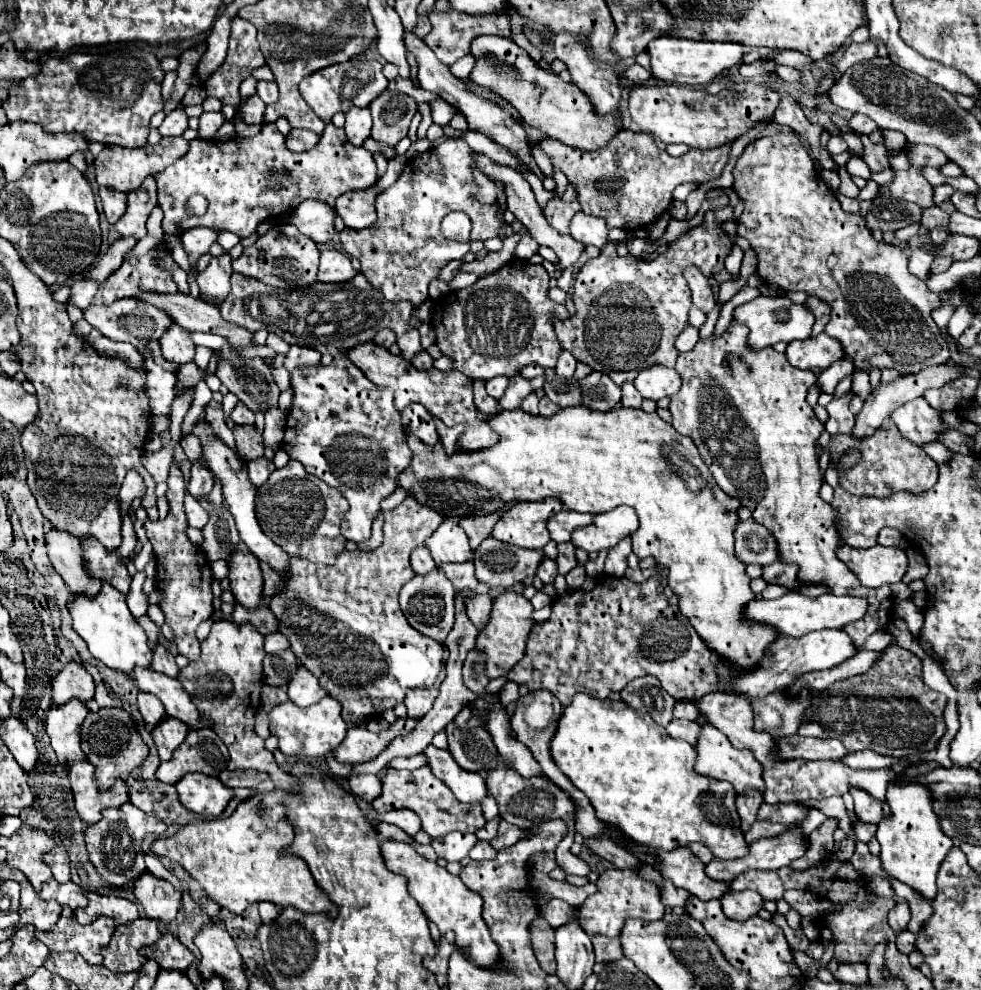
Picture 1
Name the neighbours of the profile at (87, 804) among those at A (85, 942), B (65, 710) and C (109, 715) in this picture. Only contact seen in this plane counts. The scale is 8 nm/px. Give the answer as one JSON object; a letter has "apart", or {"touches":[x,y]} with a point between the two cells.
{"A":"apart","B":{"touches":[76,760]},"C":{"touches":[95,780]}}

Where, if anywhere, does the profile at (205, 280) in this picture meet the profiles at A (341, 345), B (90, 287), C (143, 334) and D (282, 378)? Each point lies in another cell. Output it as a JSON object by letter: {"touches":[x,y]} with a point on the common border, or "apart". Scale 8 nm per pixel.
{"A":{"touches":[229,290]},"B":"apart","C":"apart","D":"apart"}

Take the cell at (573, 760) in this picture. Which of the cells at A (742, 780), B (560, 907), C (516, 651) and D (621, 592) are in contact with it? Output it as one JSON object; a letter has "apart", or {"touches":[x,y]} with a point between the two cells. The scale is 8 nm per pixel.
{"A":{"touches":[710,776]},"B":"apart","C":"apart","D":{"touches":[586,694]}}

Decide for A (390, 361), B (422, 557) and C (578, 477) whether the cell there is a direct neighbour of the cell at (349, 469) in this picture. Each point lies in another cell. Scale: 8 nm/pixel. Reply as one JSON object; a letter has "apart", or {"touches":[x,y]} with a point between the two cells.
{"A":{"touches":[372,381]},"B":"apart","C":{"touches":[410,461]}}

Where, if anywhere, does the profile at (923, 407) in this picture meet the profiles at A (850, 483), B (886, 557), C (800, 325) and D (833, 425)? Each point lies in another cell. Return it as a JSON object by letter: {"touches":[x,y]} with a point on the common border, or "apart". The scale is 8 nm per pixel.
{"A":{"touches":[903,434]},"B":"apart","C":"apart","D":"apart"}

